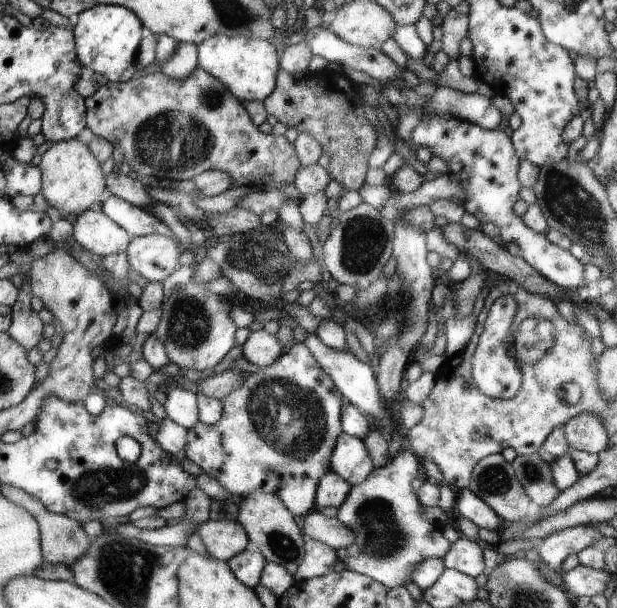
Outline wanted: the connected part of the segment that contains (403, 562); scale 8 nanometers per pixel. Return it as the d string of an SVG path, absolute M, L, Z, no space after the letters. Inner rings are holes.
M400 449L390 458L384 467L377 467L369 478L358 486L352 486L348 498L338 508L337 518L344 521L354 533L355 542L349 545L350 554L345 564L351 571L371 577L374 581L385 585L388 589L412 582L413 570L425 559L442 559L448 552L451 543L441 535L441 523L431 523L421 516L422 504L411 487L413 479L419 474L419 457L412 450Z

